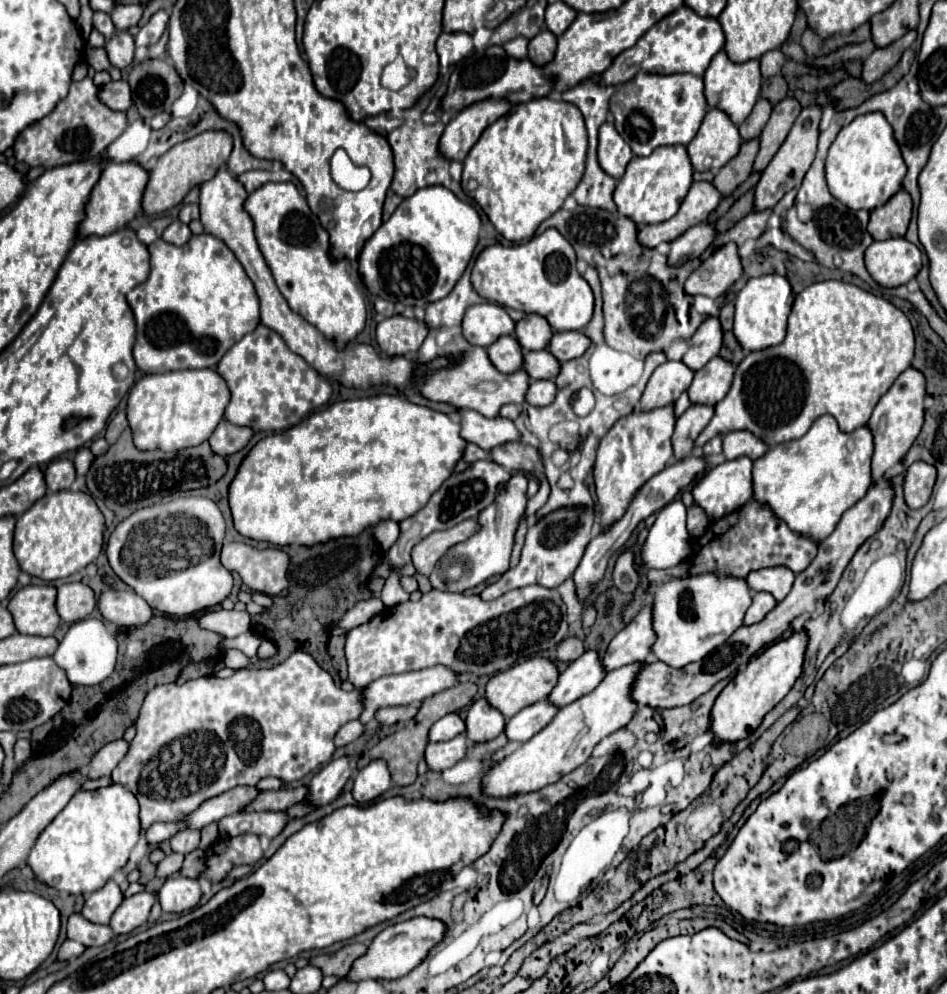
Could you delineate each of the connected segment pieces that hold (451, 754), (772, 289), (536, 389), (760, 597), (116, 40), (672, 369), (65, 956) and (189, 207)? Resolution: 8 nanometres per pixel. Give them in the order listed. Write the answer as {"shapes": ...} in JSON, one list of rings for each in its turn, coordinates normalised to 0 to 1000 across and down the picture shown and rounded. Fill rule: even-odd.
{"shapes":[[[[485,738],[472,746],[451,748],[449,765],[457,777],[466,777],[466,775],[480,771],[487,763],[491,763],[491,753],[493,753],[491,751],[491,738]]],[[[810,276],[801,280],[793,280],[787,290],[778,296],[776,302],[776,326],[774,336],[780,342],[787,354],[808,352],[812,348],[820,348],[827,344],[831,334],[831,318],[835,314],[837,296],[831,280],[823,276]]],[[[563,382],[556,390],[554,404],[559,404],[561,408],[578,408],[586,402],[586,396],[588,388],[584,382]]],[[[797,596],[795,608],[791,610],[791,614],[787,618],[787,630],[804,626],[818,610],[820,610],[820,604],[812,596]]],[[[121,32],[113,42],[111,42],[111,52],[113,58],[119,66],[132,68],[140,62],[140,36],[136,32]]],[[[700,364],[685,380],[683,390],[677,398],[675,410],[679,414],[711,406],[719,394],[728,390],[732,374],[721,364]]],[[[69,946],[69,948],[64,950],[64,954],[62,954],[62,966],[73,966],[75,962],[79,964],[79,962],[88,960],[88,956],[90,956],[88,950],[83,950],[83,948],[79,948],[79,946]]],[[[195,205],[191,209],[191,213],[189,213],[189,221],[195,223],[195,225],[200,225],[206,219],[210,219],[210,207],[208,205]]]]}

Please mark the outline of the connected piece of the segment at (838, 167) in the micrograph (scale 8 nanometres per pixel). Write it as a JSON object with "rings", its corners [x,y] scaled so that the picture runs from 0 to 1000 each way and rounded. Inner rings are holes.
{"rings":[[[928,113],[905,117],[899,125],[894,125],[884,135],[871,161],[875,193],[899,211],[922,211],[928,209],[928,205],[935,205],[951,189],[956,173],[958,167],[943,139],[941,127]]]}

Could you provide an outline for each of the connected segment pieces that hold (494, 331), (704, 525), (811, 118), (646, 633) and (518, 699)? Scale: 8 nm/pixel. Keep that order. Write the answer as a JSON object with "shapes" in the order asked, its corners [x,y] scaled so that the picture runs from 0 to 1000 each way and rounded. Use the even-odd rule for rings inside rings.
{"shapes":[[[[512,304],[512,306],[502,306],[493,310],[493,314],[489,316],[487,330],[493,344],[514,350],[527,338],[540,336],[540,330],[544,330],[544,324],[537,320],[531,308]]],[[[721,491],[721,495],[719,495],[719,505],[723,507],[725,512],[725,535],[730,540],[738,541],[747,534],[750,525],[740,511],[732,509],[732,503],[730,503],[730,491]]],[[[854,107],[844,115],[844,119],[839,121],[831,141],[825,145],[825,149],[820,151],[820,155],[816,157],[812,167],[804,173],[804,179],[797,187],[795,213],[806,213],[810,209],[816,209],[827,199],[827,195],[831,195],[835,189],[846,185],[850,173],[854,171],[854,167],[861,159],[863,139],[865,139],[865,121],[867,121],[867,109],[865,107]]],[[[681,610],[671,620],[671,624],[643,646],[641,656],[637,660],[639,676],[645,676],[649,672],[656,672],[668,666],[685,664],[690,646],[692,646],[692,636],[687,632],[687,610]]],[[[559,662],[550,668],[544,668],[535,674],[525,676],[512,690],[512,704],[521,712],[525,712],[533,722],[540,722],[548,714],[552,714],[552,712],[556,712],[569,704],[576,704],[580,700],[582,692],[586,690],[588,682],[590,682],[590,676],[588,676],[586,666],[582,666],[578,662]]]]}

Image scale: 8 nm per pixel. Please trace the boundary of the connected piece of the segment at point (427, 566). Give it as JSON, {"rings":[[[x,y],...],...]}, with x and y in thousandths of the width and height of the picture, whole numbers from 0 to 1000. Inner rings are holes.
{"rings":[[[491,523],[474,533],[457,535],[451,541],[447,541],[442,547],[438,547],[434,553],[434,565],[440,571],[440,575],[447,579],[453,579],[459,567],[464,565],[464,561],[472,555],[472,551],[476,551],[483,545],[493,543],[493,539],[497,539],[502,531],[504,531],[502,523]]]}

